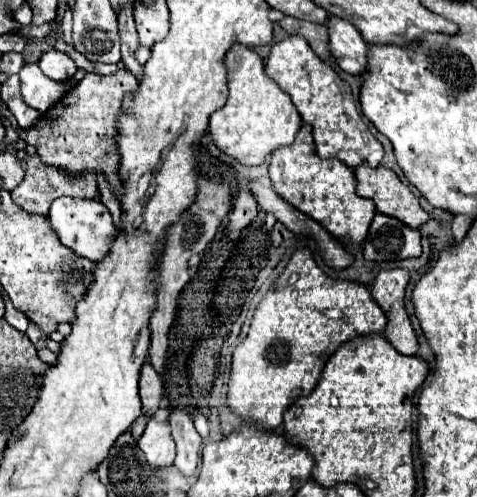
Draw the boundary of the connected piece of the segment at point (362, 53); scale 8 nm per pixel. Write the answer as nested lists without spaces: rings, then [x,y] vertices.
[[[330,15],[326,21],[328,51],[336,59],[338,67],[350,75],[362,75],[366,71],[368,45],[356,27],[346,19]]]

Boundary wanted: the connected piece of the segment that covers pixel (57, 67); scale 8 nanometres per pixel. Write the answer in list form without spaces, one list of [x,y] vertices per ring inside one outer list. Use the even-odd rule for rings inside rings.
[[[50,49],[48,53],[44,53],[40,57],[38,65],[40,65],[40,69],[44,73],[48,73],[50,79],[58,79],[58,81],[70,79],[78,71],[72,57],[68,53],[64,53],[64,51],[58,51],[58,49]]]

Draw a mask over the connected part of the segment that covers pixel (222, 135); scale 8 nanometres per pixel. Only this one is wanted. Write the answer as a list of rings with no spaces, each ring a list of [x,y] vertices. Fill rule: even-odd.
[[[234,45],[226,57],[224,65],[228,69],[228,103],[212,113],[210,117],[210,135],[214,145],[236,159],[242,165],[254,167],[264,163],[264,159],[278,147],[290,145],[302,127],[300,113],[296,111],[292,99],[264,73],[262,59],[242,45]]]

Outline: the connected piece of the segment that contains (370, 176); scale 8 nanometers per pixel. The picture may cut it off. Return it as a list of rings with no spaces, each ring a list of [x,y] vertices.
[[[362,163],[358,169],[354,169],[354,173],[358,179],[356,193],[372,199],[378,213],[394,217],[412,229],[418,229],[428,221],[430,215],[420,207],[416,195],[398,179],[394,171]]]

